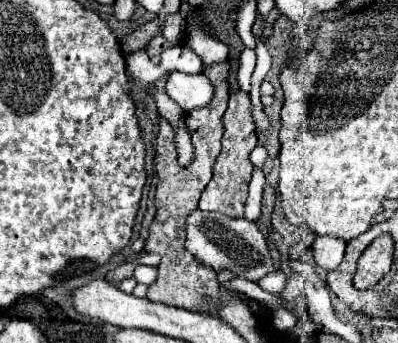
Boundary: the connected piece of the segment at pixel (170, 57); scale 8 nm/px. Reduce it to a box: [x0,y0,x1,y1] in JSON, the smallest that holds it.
[160,45,204,75]

